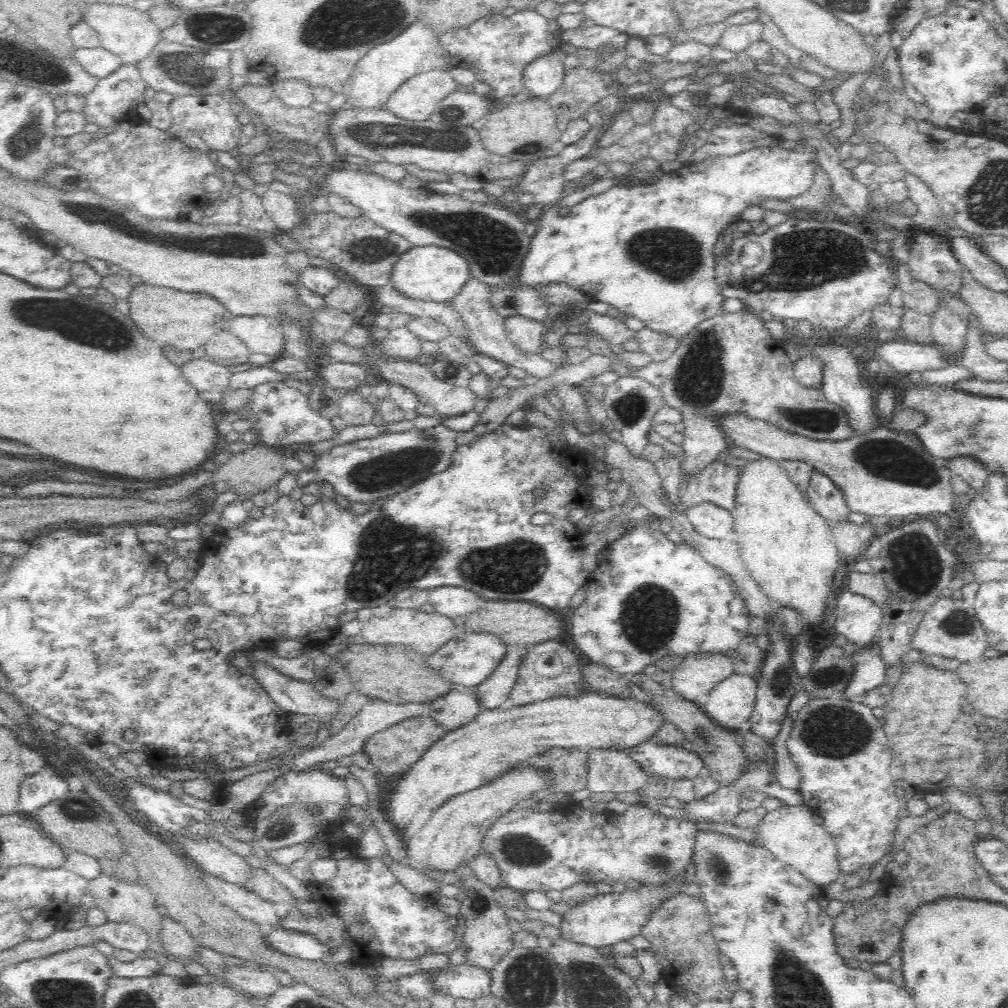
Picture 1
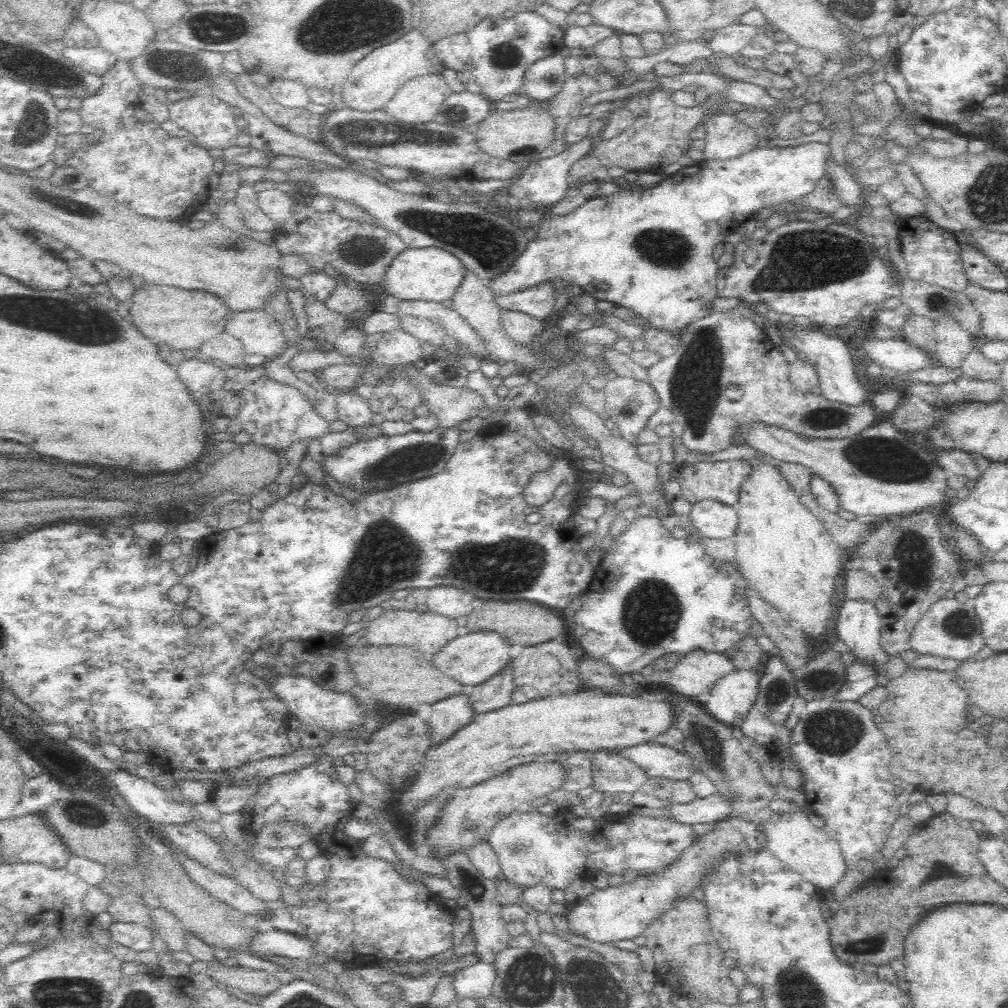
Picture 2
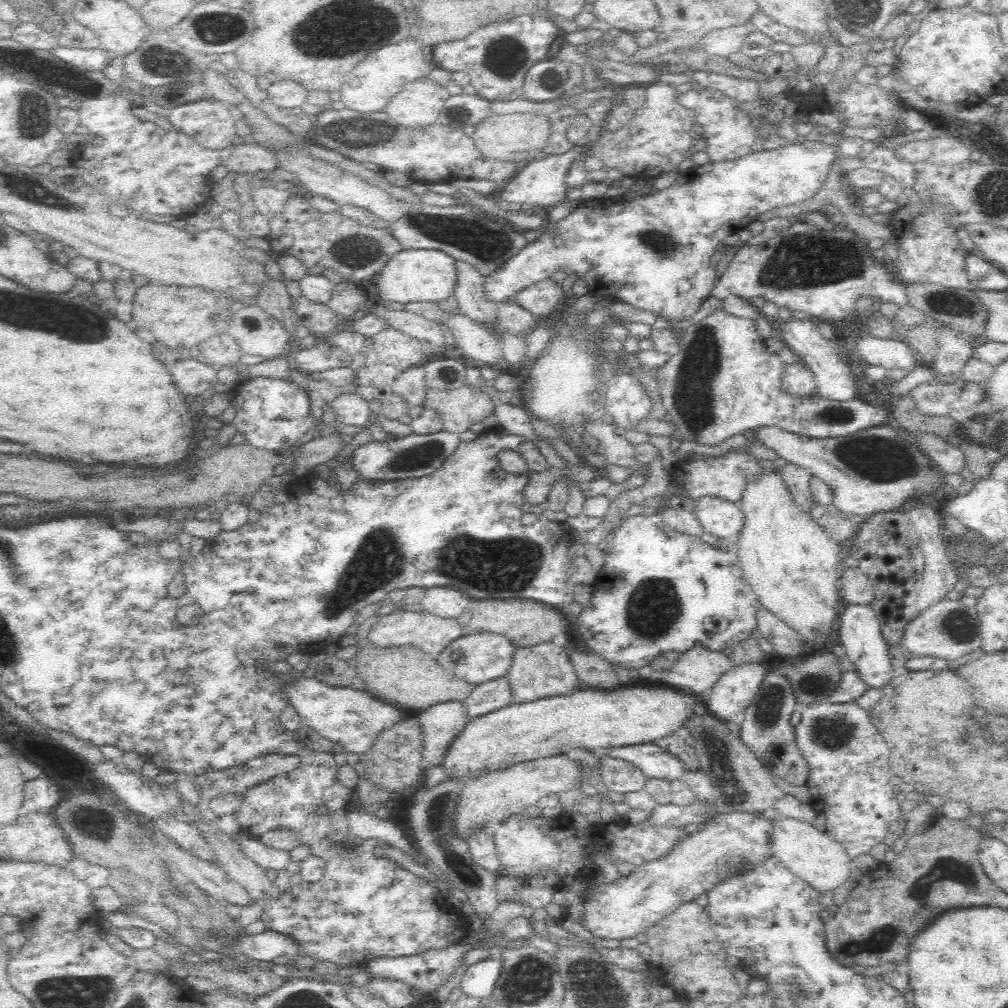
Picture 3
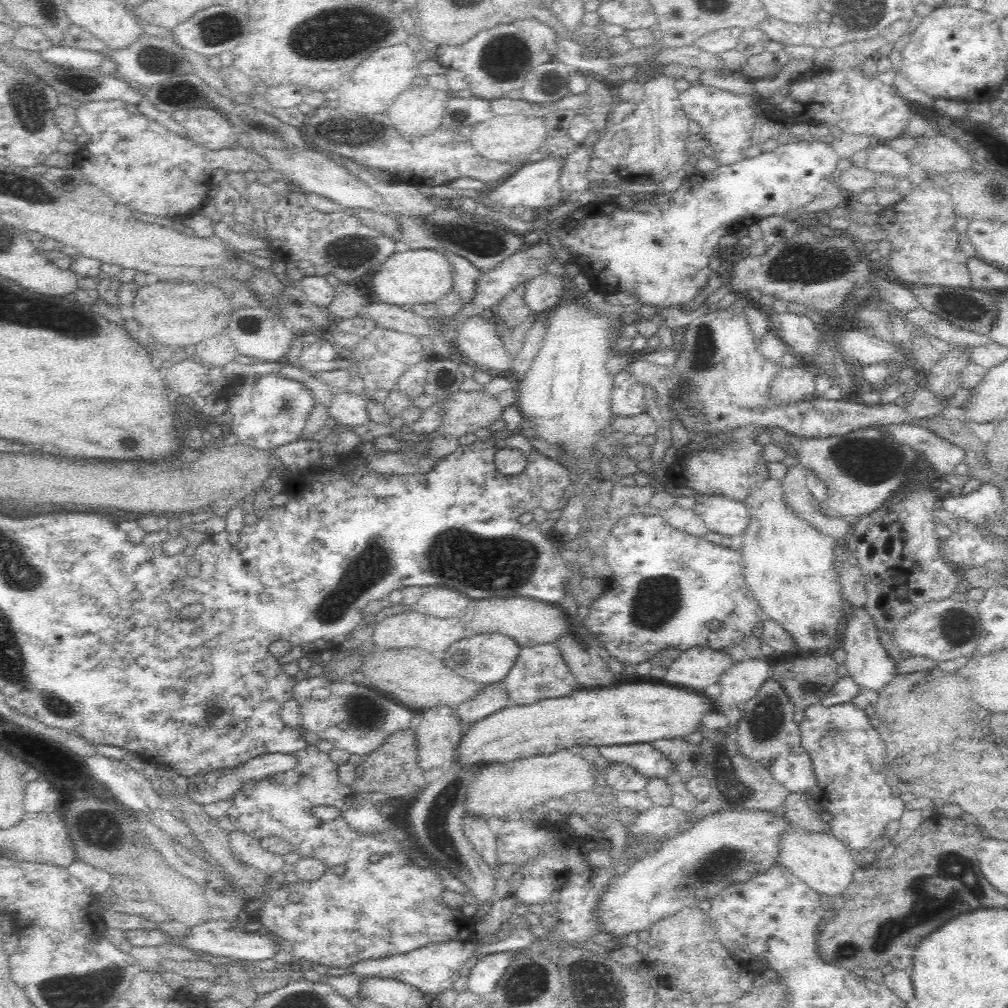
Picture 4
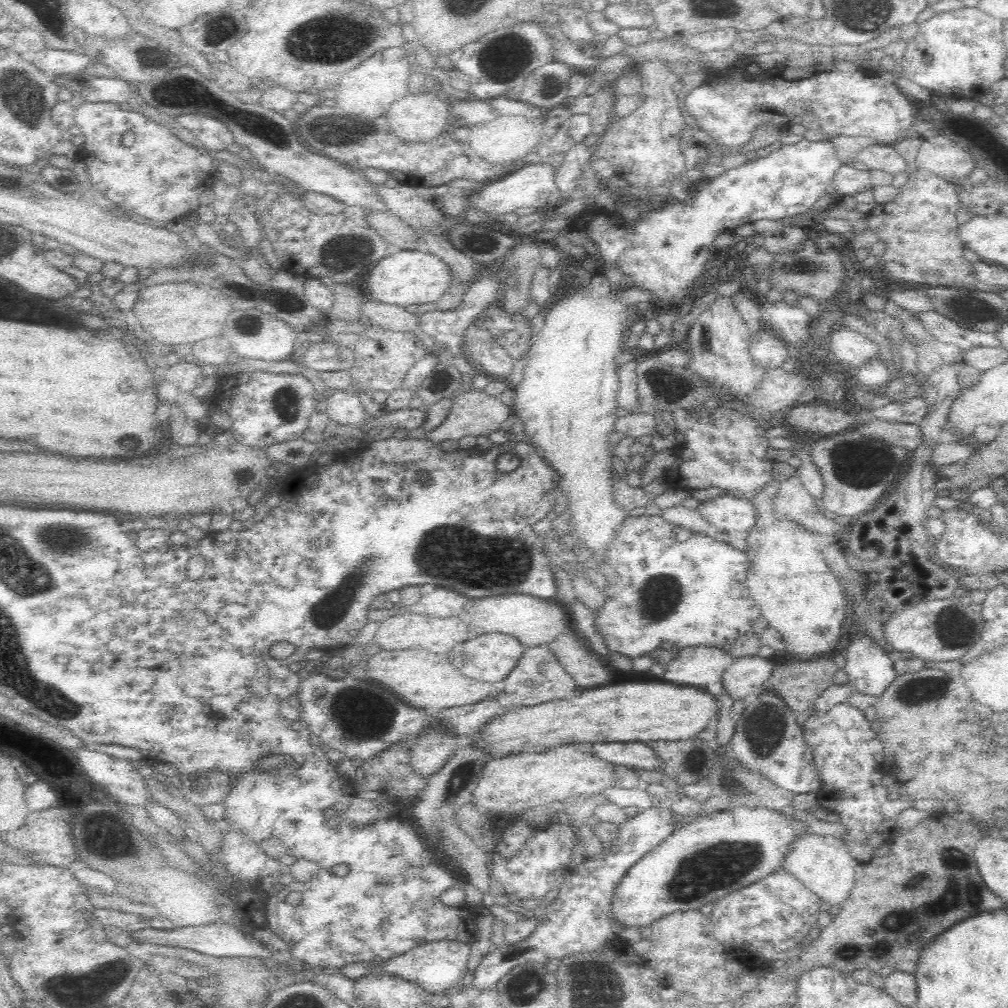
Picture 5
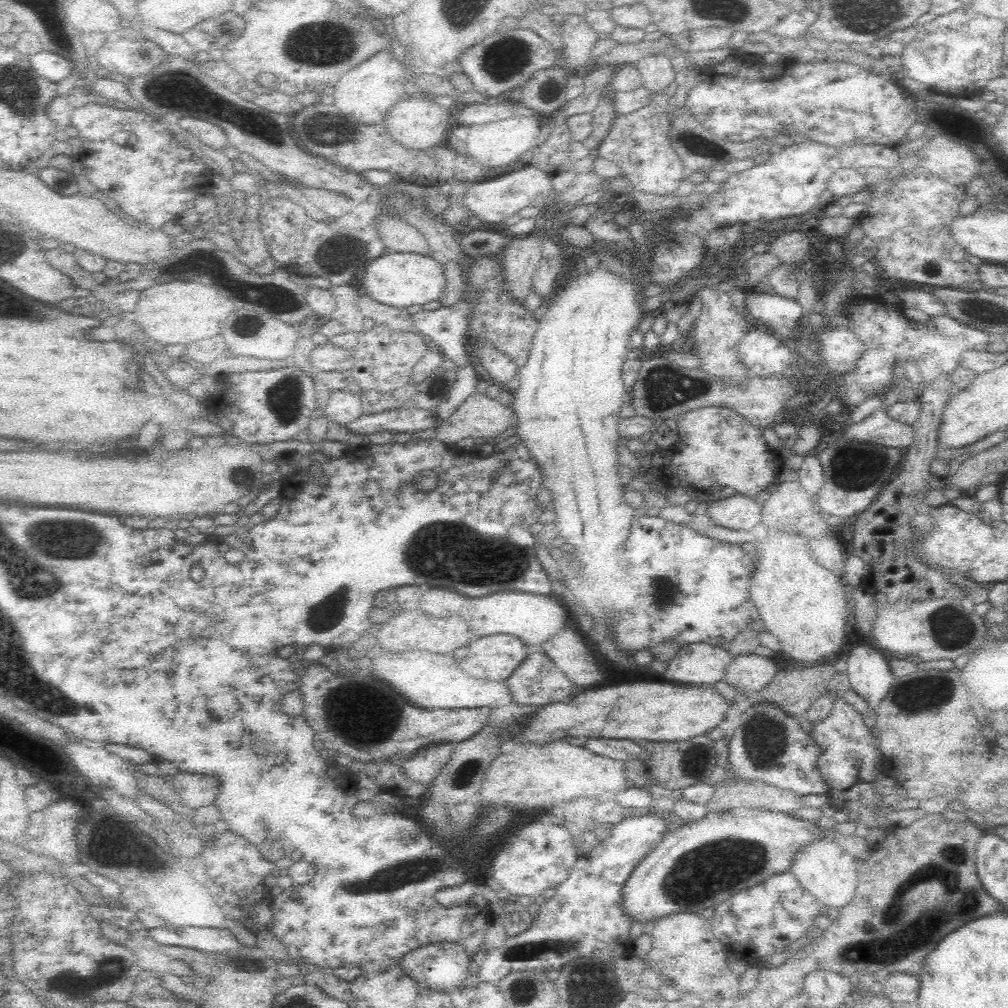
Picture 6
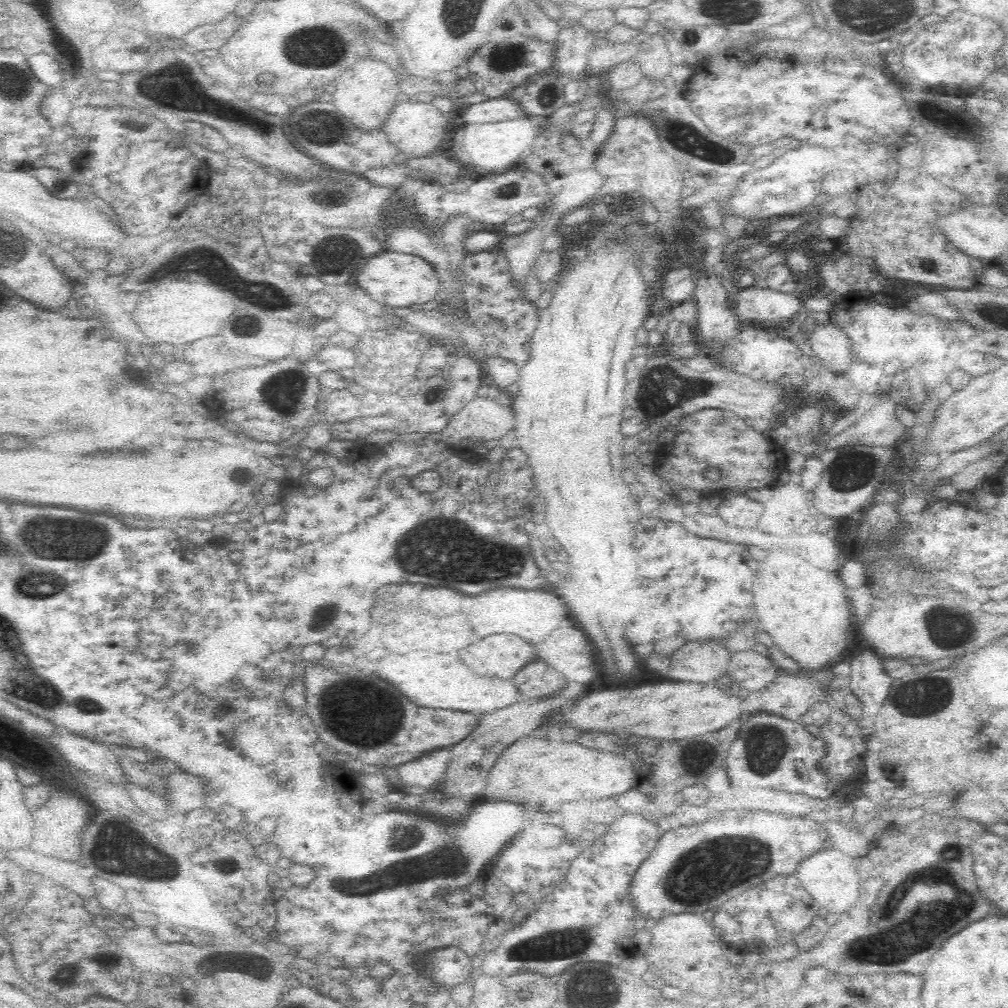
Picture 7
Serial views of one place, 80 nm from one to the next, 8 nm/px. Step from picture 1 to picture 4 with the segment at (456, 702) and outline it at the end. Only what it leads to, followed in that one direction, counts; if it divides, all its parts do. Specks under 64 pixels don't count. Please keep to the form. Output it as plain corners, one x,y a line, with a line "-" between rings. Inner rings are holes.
436,707
424,711
416,723
416,764
423,771
429,772
457,758
457,748
462,740
462,727
455,708

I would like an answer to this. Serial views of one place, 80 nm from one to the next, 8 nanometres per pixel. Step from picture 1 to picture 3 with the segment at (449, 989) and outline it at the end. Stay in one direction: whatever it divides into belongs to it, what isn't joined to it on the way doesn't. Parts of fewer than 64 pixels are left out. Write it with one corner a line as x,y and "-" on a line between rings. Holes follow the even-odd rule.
494,954
470,965
460,984
462,992
479,999
493,994
503,967
503,959

